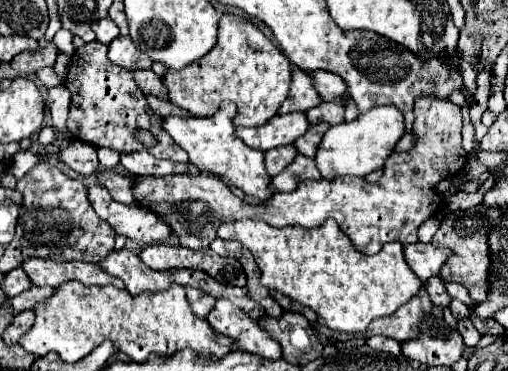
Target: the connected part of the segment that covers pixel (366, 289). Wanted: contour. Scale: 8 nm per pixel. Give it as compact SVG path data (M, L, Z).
M241 219L223 223L217 235L243 243L253 253L261 269L261 283L267 289L285 293L293 301L313 309L333 331L365 331L373 319L395 313L423 285L421 279L411 275L403 259L401 243L385 243L379 253L363 255L351 245L333 219L313 229L277 229L265 221Z

